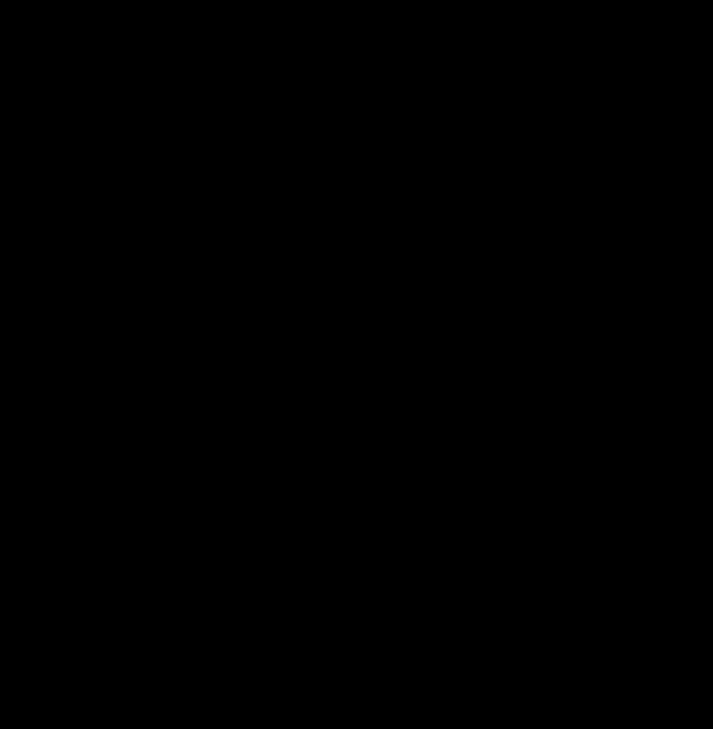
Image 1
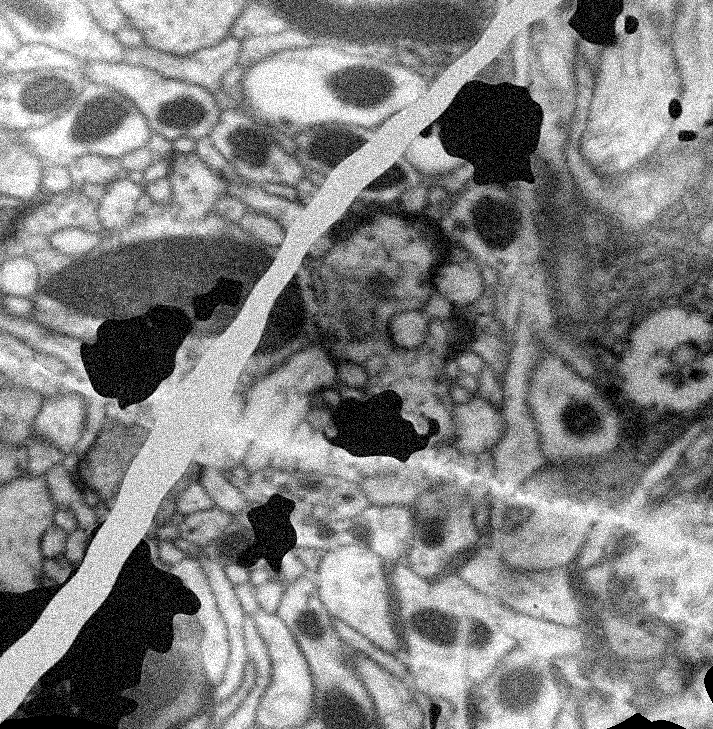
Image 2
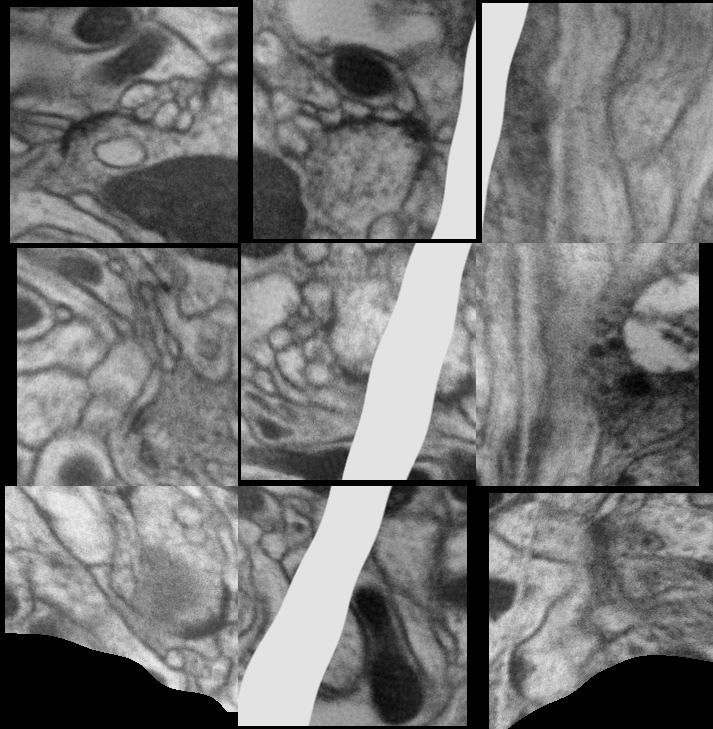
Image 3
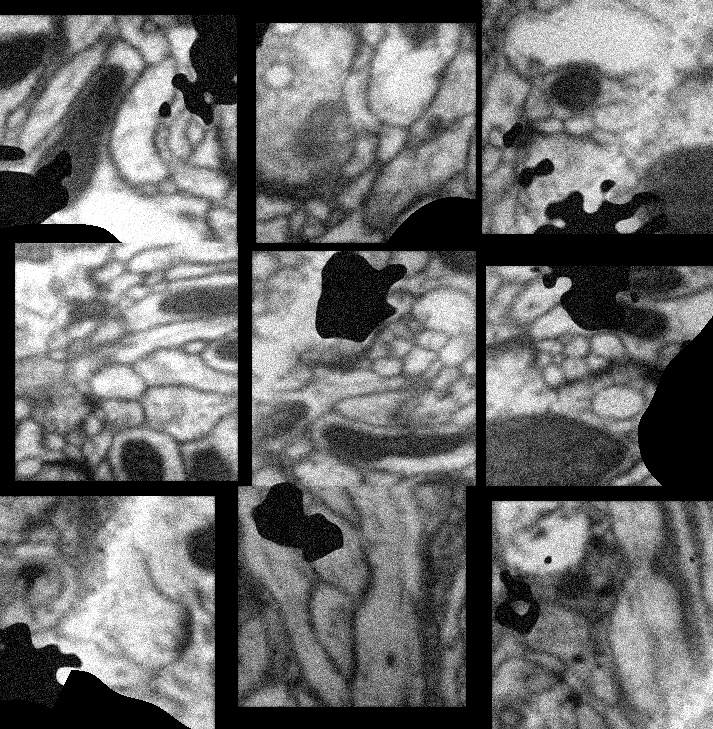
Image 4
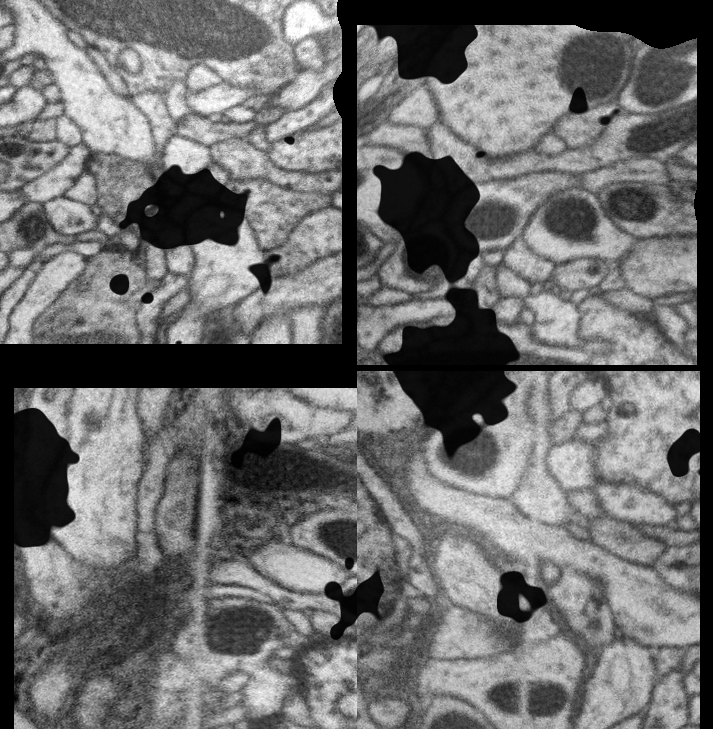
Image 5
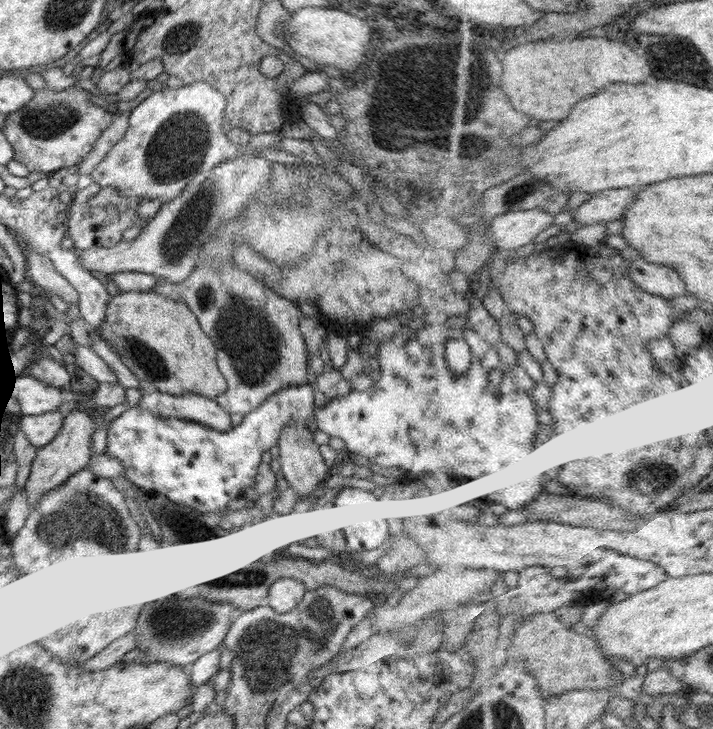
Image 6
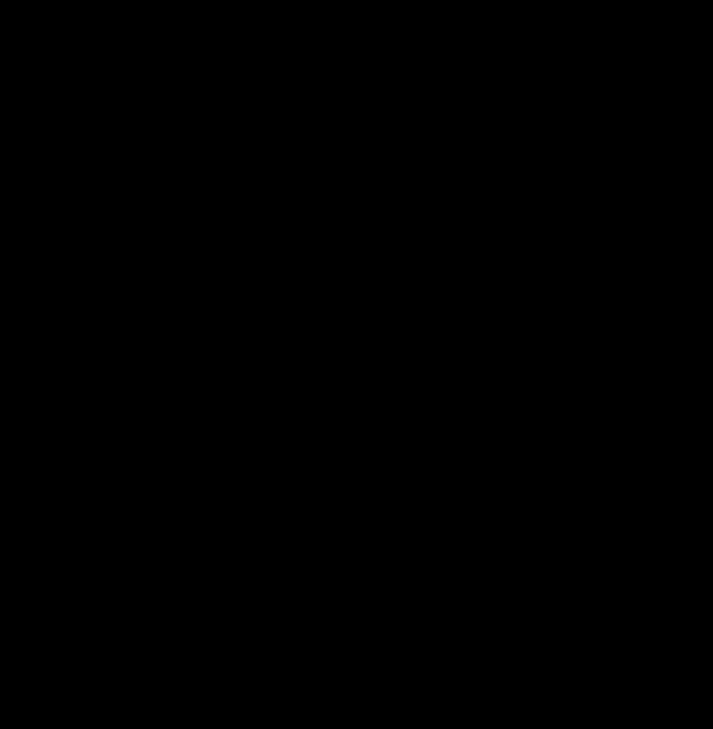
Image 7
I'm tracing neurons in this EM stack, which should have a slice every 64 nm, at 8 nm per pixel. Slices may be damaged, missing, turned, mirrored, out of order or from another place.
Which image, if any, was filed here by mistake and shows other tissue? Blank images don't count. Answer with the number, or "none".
6

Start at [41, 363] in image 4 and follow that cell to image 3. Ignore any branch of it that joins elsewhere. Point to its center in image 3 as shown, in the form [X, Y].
[186, 412]

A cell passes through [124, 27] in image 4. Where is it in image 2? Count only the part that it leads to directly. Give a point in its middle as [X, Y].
[267, 595]

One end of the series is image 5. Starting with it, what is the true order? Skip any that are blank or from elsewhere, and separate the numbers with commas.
5, 2, 3, 4

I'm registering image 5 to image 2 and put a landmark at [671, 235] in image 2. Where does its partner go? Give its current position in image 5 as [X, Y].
[26, 634]

